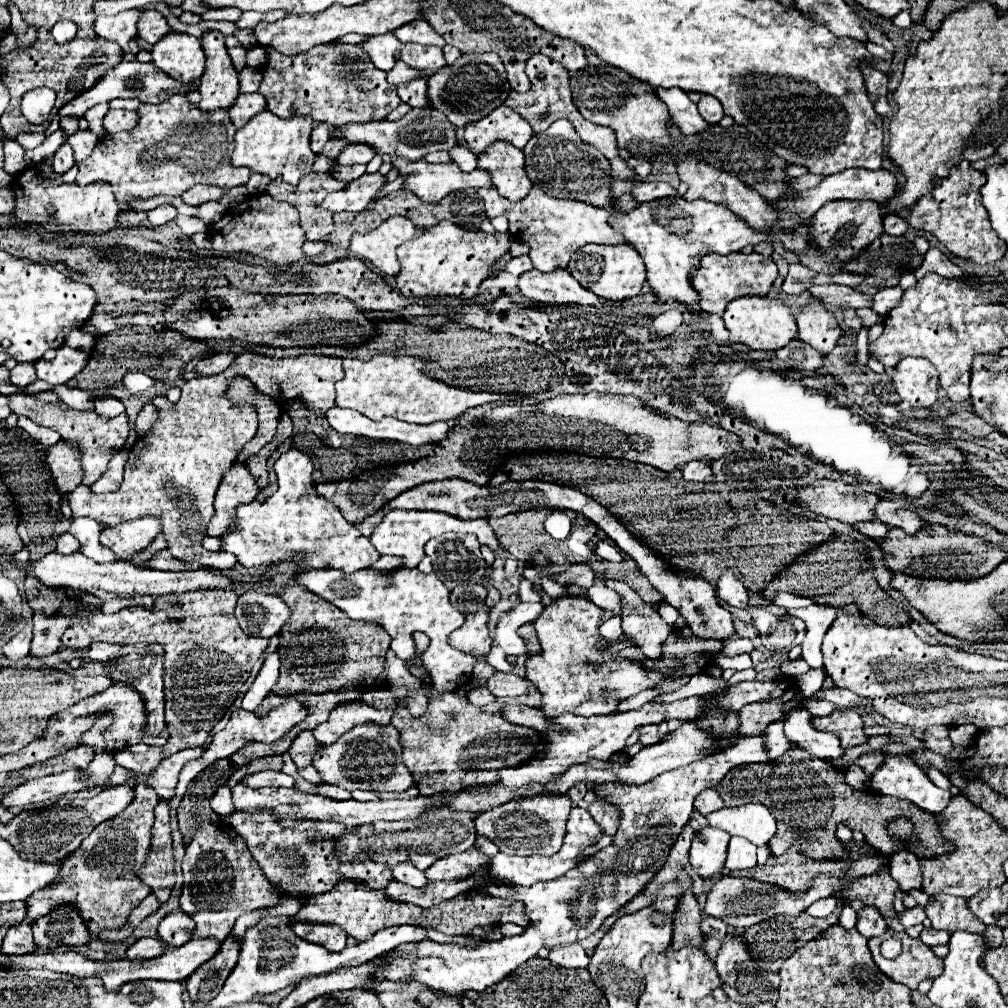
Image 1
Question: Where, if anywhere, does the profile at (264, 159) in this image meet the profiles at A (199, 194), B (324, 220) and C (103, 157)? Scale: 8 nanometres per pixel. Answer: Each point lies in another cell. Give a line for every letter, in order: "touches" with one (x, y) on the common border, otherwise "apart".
A: apart
B: touches (291, 183)
C: touches (232, 152)

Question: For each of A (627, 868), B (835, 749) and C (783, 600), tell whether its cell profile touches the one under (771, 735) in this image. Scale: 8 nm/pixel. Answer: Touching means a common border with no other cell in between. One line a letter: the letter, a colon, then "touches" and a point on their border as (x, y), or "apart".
A: touches (765, 747)
B: touches (784, 734)
C: apart

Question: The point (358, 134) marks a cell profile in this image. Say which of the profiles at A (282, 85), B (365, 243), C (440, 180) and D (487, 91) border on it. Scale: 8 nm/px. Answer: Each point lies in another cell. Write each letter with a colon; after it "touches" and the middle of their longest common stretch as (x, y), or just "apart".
A: touches (358, 122)
B: apart
C: touches (410, 159)
D: touches (443, 114)

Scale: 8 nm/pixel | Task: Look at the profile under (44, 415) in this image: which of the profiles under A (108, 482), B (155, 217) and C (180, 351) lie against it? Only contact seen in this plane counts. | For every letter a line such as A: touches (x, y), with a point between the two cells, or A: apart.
A: touches (106, 466)
B: apart
C: touches (129, 429)

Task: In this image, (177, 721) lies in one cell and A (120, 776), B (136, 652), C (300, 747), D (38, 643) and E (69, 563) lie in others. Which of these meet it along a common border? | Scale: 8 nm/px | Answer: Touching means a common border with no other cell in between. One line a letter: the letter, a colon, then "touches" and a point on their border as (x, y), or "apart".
A: touches (128, 768)
B: touches (163, 672)
C: apart
D: touches (66, 628)
E: touches (198, 590)

